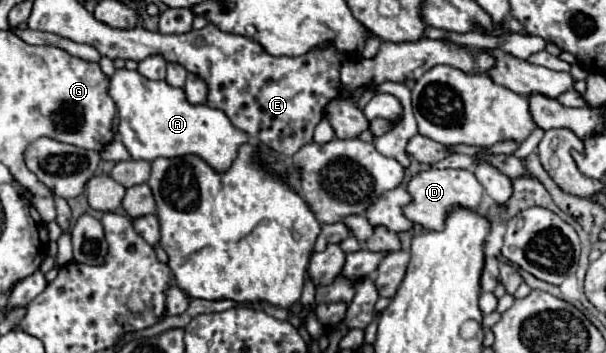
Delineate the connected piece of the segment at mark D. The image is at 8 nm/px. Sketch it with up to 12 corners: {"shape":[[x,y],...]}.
{"shape":[[429,168],[405,184],[403,214],[441,230],[447,210],[477,210],[483,186],[471,170]]}

